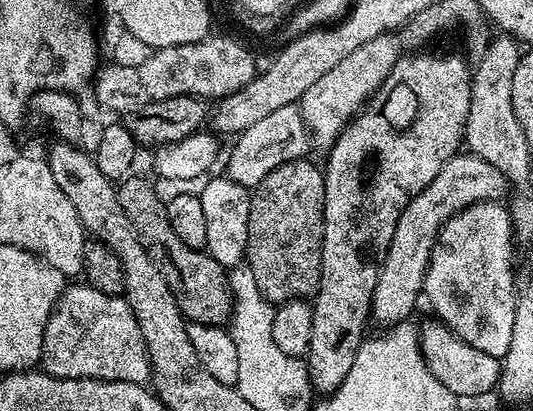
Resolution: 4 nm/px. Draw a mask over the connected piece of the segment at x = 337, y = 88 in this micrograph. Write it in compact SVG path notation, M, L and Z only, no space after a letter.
M383 34L372 38L372 42L364 42L360 50L352 50L348 58L342 59L337 66L332 66L324 78L304 90L300 107L306 128L310 131L310 139L322 150L328 150L338 141L338 136L347 124L366 106L366 101L377 92L388 78L392 66L400 59L400 40L397 35Z

